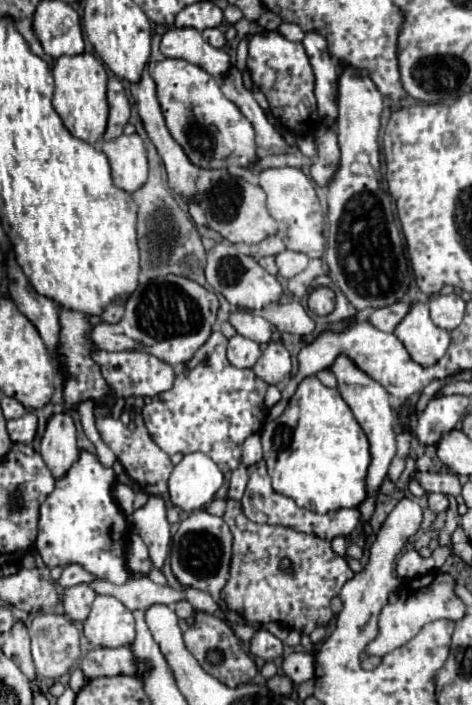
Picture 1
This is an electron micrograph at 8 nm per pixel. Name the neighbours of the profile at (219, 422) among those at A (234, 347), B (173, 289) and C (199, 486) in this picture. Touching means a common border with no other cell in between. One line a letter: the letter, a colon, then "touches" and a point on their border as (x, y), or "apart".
A: touches (230, 362)
B: touches (198, 349)
C: touches (210, 458)

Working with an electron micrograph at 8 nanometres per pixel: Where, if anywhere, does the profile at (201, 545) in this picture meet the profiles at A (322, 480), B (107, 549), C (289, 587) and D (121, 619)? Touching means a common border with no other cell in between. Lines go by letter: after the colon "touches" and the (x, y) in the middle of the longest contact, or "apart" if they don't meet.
A: apart
B: apart
C: touches (231, 554)
D: apart

